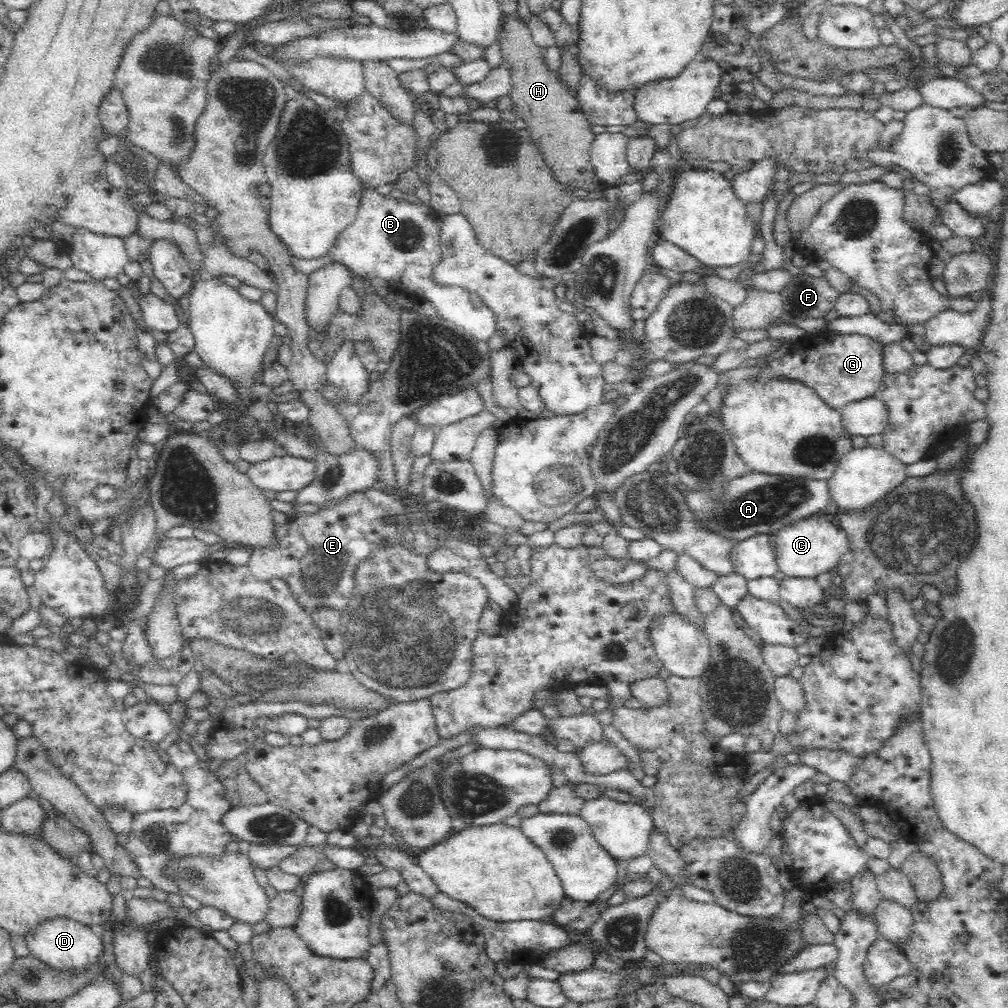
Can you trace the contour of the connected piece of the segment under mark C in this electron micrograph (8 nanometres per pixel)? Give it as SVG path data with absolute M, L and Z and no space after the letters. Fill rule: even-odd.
M810 516L783 526L773 537L774 555L778 571L795 578L815 578L824 572L833 572L844 554L848 553L850 541L840 524L826 516Z

